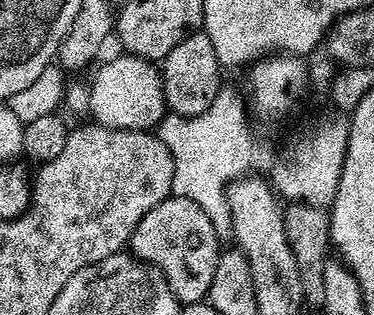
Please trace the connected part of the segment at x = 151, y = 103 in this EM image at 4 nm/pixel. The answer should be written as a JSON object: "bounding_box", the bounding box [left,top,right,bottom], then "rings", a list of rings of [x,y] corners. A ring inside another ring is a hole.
{"bounding_box":[88,55,166,130],"rings":[[[120,55],[113,57],[93,77],[93,85],[88,86],[89,107],[88,112],[93,113],[92,120],[98,125],[106,125],[112,129],[143,129],[156,130],[166,115],[165,96],[161,82],[161,70],[152,61],[144,61],[141,57]]]}

